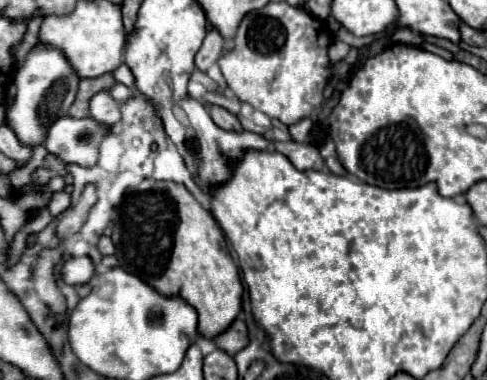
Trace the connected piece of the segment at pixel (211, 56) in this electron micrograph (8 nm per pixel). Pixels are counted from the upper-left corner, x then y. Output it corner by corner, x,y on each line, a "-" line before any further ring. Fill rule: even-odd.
209,31
203,39
201,49
195,55
195,67
199,71
207,71
223,53
223,37
217,31

